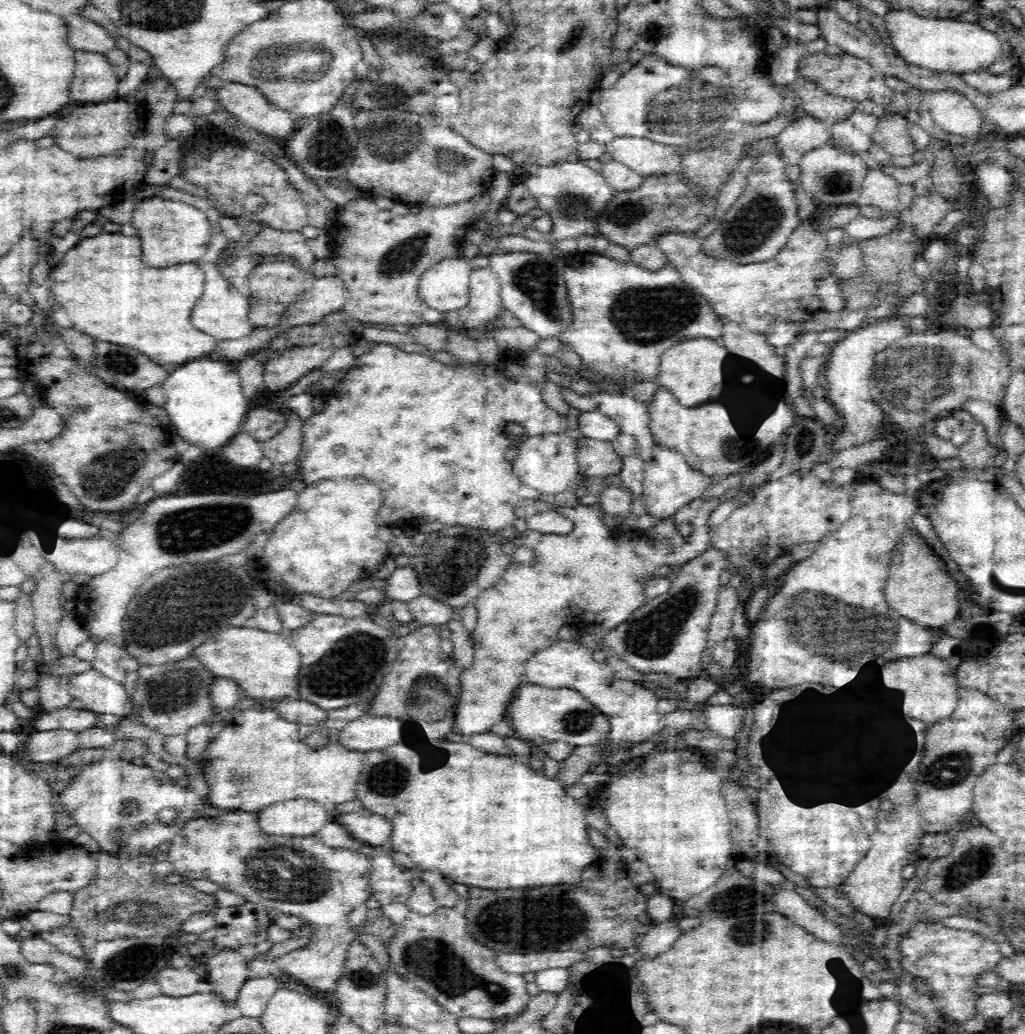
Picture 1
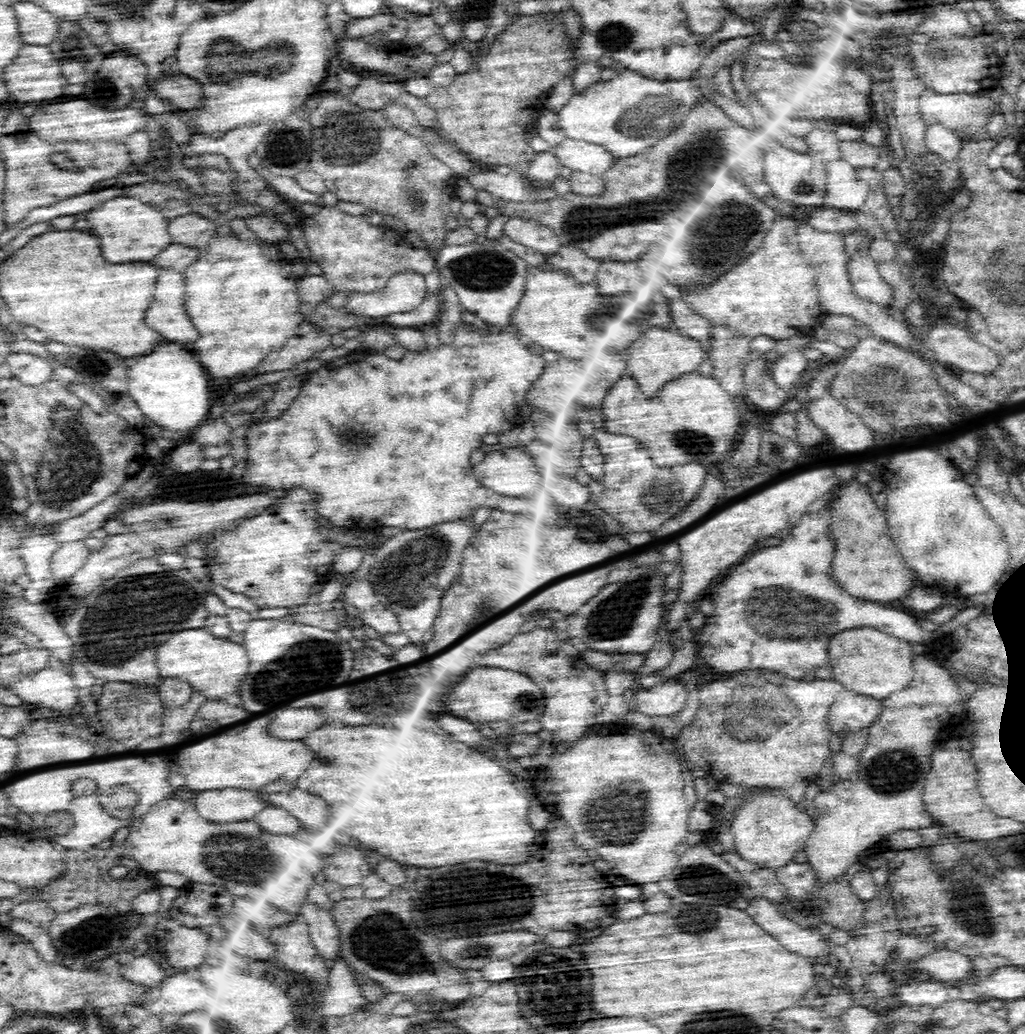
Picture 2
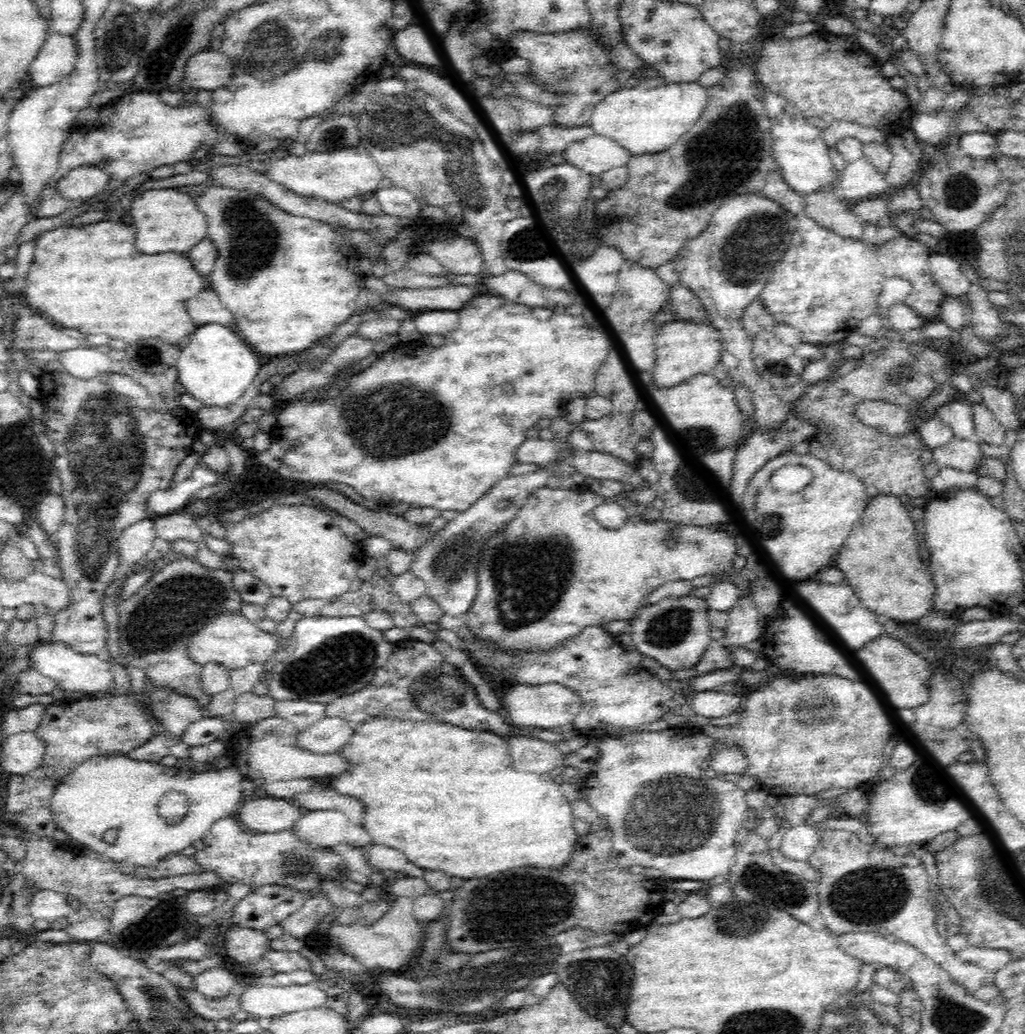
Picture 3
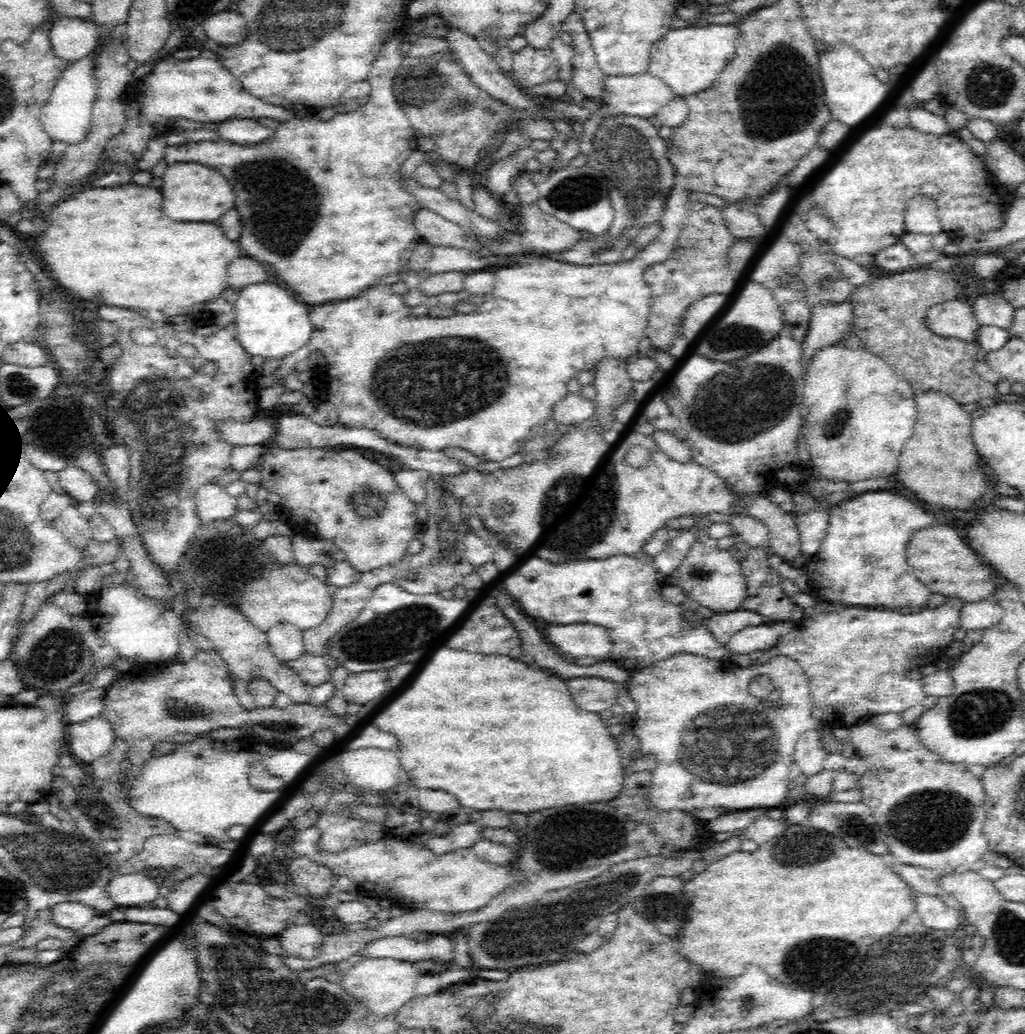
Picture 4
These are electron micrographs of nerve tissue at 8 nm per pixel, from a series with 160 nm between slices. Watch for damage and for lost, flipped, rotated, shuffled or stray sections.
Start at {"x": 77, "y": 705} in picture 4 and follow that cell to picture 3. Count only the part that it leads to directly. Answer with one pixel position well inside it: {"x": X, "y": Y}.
{"x": 29, "y": 719}

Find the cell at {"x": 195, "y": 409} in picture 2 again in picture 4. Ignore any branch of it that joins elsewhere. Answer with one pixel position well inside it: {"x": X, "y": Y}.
{"x": 272, "y": 322}

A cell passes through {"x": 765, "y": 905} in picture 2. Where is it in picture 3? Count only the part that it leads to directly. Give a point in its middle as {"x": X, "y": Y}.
{"x": 954, "y": 1024}

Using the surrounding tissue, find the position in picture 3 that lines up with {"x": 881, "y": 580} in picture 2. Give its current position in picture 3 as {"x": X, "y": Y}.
{"x": 912, "y": 607}

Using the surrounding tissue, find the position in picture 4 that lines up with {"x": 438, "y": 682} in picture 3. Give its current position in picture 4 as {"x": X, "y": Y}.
{"x": 483, "y": 619}

